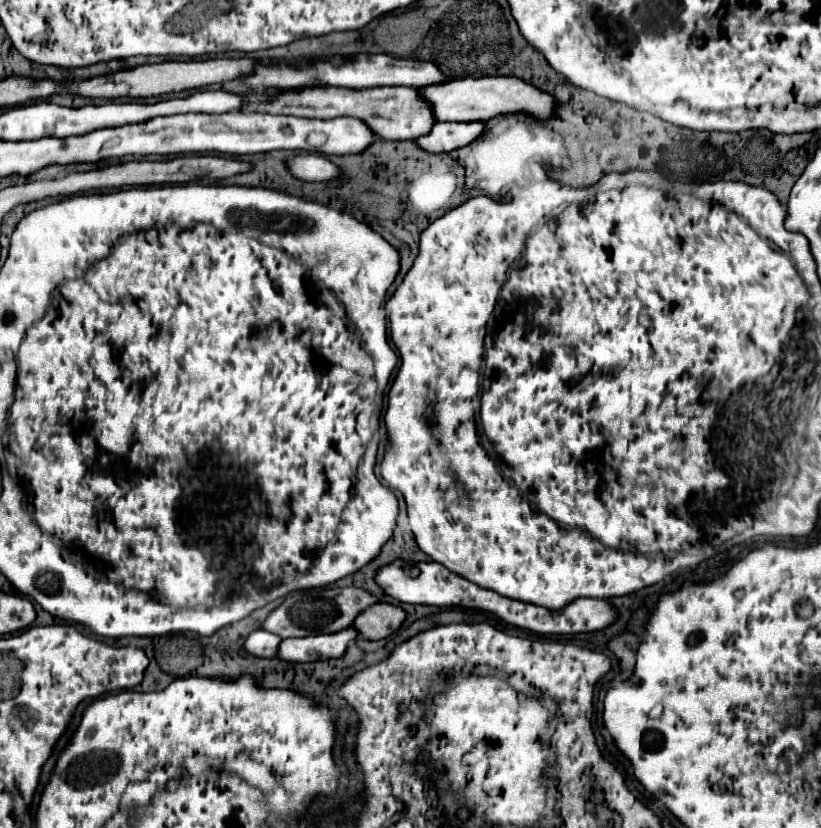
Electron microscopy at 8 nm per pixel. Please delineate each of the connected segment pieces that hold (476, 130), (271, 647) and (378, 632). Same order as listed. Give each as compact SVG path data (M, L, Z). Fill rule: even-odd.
M437 122L431 134L417 138L415 142L427 152L451 152L473 142L481 136L485 122Z
M255 630L253 634L249 634L243 642L243 648L253 654L253 656L261 656L261 658L273 658L277 654L277 646L279 646L281 638L277 638L275 634L269 634L265 630Z
M375 602L353 620L353 628L365 640L381 640L391 636L405 620L405 612L399 606L387 602Z

